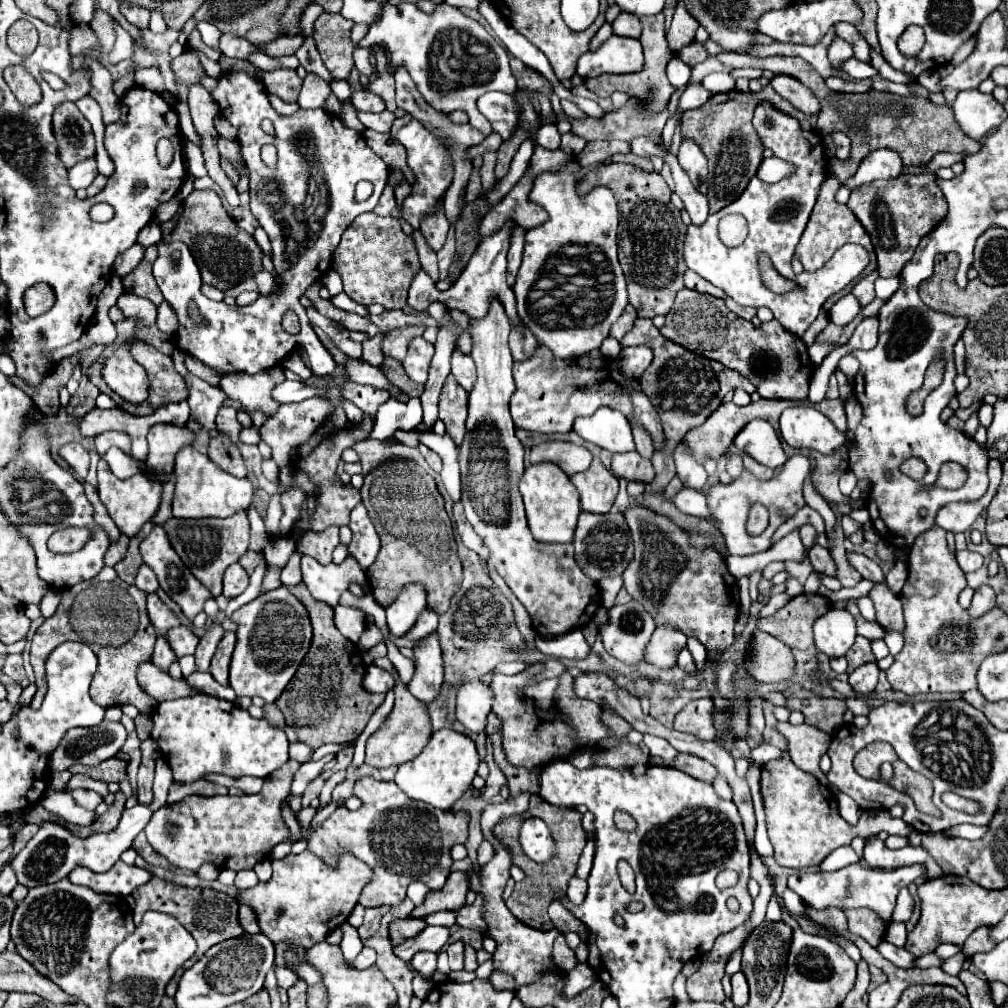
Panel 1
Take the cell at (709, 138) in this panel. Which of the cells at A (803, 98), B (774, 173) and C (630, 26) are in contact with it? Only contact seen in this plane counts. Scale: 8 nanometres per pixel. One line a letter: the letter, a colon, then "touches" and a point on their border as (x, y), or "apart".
A: touches (790, 102)
B: touches (757, 167)
C: apart

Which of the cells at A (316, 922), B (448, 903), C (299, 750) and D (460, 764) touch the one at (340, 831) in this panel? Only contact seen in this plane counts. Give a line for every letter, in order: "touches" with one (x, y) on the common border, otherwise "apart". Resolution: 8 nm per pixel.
A: touches (338, 862)
B: touches (442, 886)
C: apart
D: touches (418, 801)

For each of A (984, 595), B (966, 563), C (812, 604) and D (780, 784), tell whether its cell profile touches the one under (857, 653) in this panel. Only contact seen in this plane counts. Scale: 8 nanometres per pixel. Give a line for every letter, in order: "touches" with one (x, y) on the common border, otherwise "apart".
A: apart
B: apart
C: apart
D: apart

